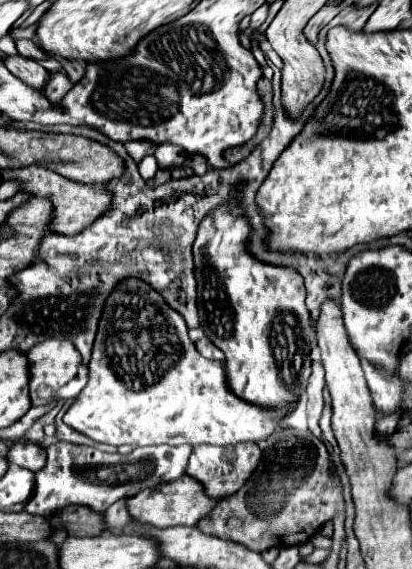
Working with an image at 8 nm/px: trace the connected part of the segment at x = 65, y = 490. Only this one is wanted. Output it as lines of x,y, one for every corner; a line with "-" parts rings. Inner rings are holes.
56,442
50,444
46,452
48,462
36,472
36,488
26,504
26,512
50,518
56,514
56,510
70,504
82,504
96,512
106,512
120,498
130,498
144,488
154,488
162,482
180,478
186,472
192,446
146,446
132,450
128,456
120,456
116,452
110,454
92,446

